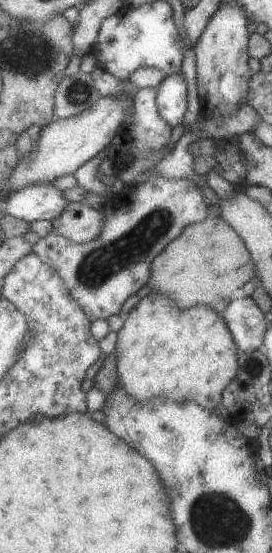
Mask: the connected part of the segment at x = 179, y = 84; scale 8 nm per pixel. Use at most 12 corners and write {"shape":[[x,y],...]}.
{"shape":[[182,74],[158,88],[161,119],[171,128],[185,124],[188,86]]}

